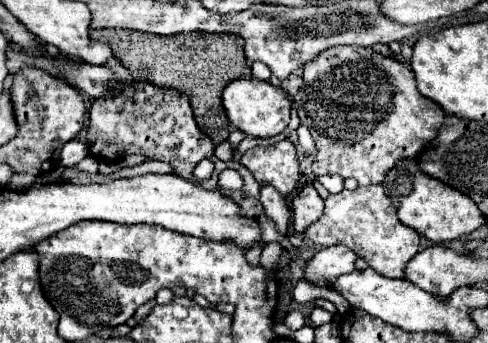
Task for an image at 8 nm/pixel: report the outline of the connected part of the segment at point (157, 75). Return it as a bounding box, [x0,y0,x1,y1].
[90,28,252,144]

